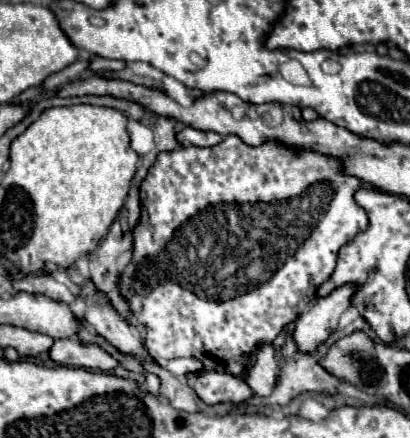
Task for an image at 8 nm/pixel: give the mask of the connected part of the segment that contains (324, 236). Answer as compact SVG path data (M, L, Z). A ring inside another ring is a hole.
M228 135L216 147L182 147L168 153L160 153L156 163L148 169L144 183L140 185L140 207L142 217L138 227L134 229L134 251L132 261L122 271L120 291L128 299L132 313L140 323L146 327L146 341L144 345L160 359L174 359L174 357L198 357L204 363L206 371L214 371L224 363L224 371L232 375L242 375L246 367L244 355L254 355L254 351L262 343L270 343L276 335L284 329L284 325L296 321L308 305L316 299L318 287L330 279L336 267L338 249L352 241L364 227L368 227L366 211L354 201L354 193L360 189L362 181L358 177L346 175L342 171L342 161L338 157L322 155L310 149L294 149L278 141L264 141L258 147L246 145L240 137Z

